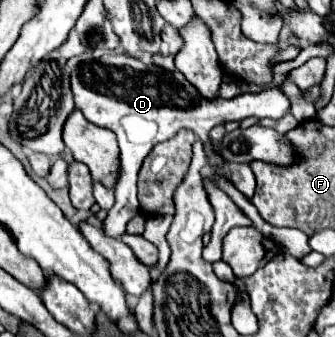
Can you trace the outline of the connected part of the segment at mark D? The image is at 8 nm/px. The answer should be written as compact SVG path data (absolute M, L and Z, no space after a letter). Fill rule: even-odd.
M83 52L67 60L67 70L71 74L71 90L75 106L81 108L83 116L97 124L113 130L117 134L121 150L121 174L115 186L115 206L107 212L103 220L103 232L109 238L119 238L125 234L125 224L139 212L137 202L137 174L143 158L153 150L157 142L173 138L179 130L187 128L195 132L205 144L205 152L211 165L222 165L224 160L211 150L211 130L227 120L241 122L243 118L273 118L279 120L291 110L291 102L283 92L283 84L269 86L257 94L245 92L231 100L225 98L203 98L197 88L179 72L163 70L155 64L145 64L127 54L105 52L99 58L93 52Z

